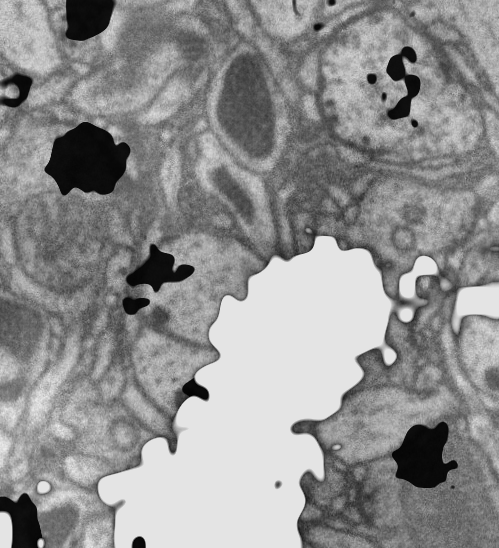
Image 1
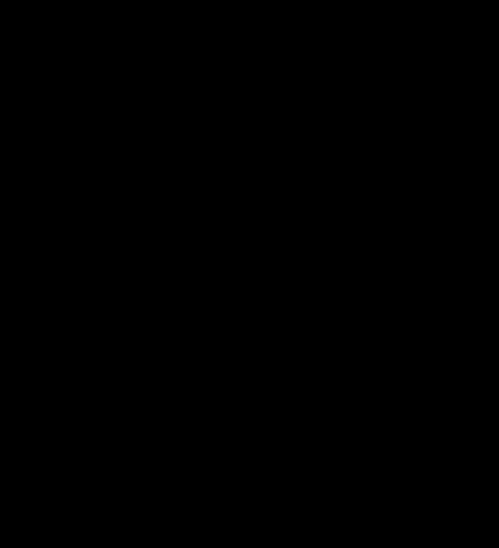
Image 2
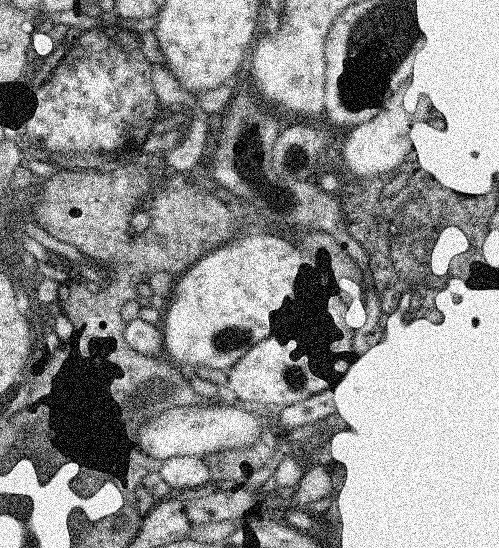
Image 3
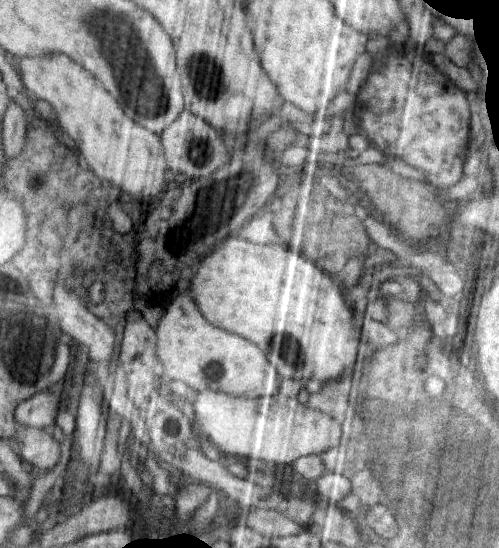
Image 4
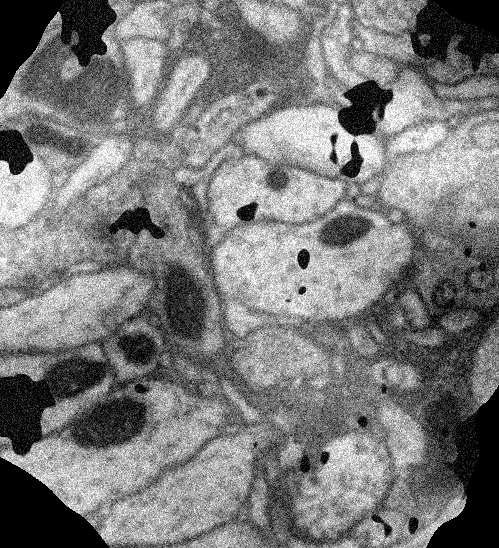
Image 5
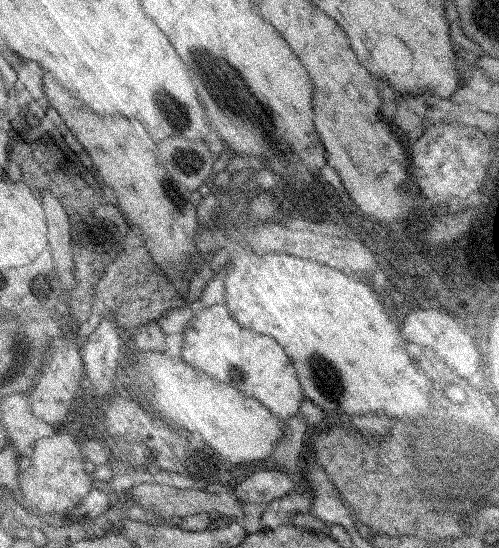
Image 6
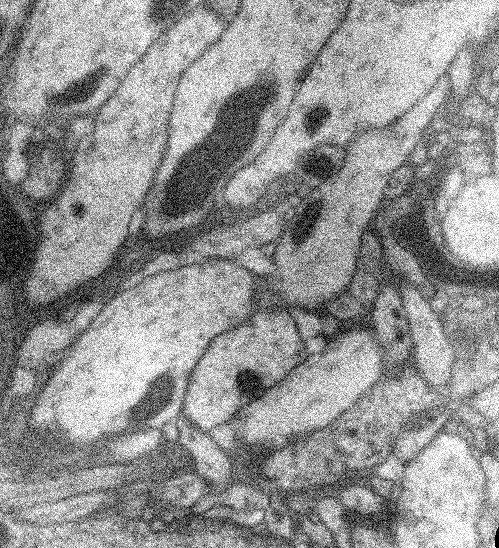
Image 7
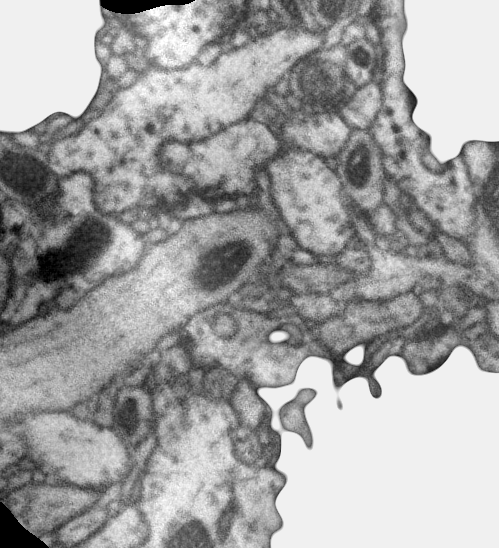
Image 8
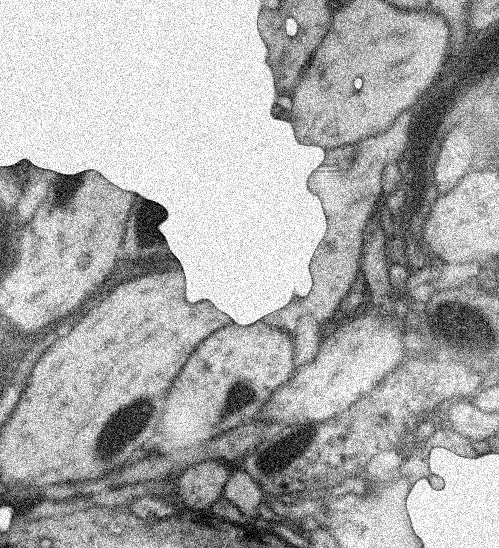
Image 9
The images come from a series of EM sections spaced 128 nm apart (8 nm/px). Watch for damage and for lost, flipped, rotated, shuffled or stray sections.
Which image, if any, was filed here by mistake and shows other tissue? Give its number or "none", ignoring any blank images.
8

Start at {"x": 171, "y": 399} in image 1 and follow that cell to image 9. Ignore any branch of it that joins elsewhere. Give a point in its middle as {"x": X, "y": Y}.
{"x": 227, "y": 378}

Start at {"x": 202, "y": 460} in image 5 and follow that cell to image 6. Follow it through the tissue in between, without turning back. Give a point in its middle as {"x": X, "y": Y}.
{"x": 369, "y": 158}

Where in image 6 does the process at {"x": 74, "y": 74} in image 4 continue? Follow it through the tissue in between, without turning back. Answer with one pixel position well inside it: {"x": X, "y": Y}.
{"x": 124, "y": 154}

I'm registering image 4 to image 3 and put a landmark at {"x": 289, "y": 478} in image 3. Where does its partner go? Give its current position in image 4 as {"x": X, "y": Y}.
{"x": 209, "y": 478}

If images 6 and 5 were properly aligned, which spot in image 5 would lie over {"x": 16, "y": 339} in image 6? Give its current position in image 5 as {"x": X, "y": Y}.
{"x": 83, "y": 97}

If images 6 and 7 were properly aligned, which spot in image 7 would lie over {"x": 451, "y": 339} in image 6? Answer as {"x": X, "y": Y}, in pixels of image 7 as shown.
{"x": 47, "y": 339}

